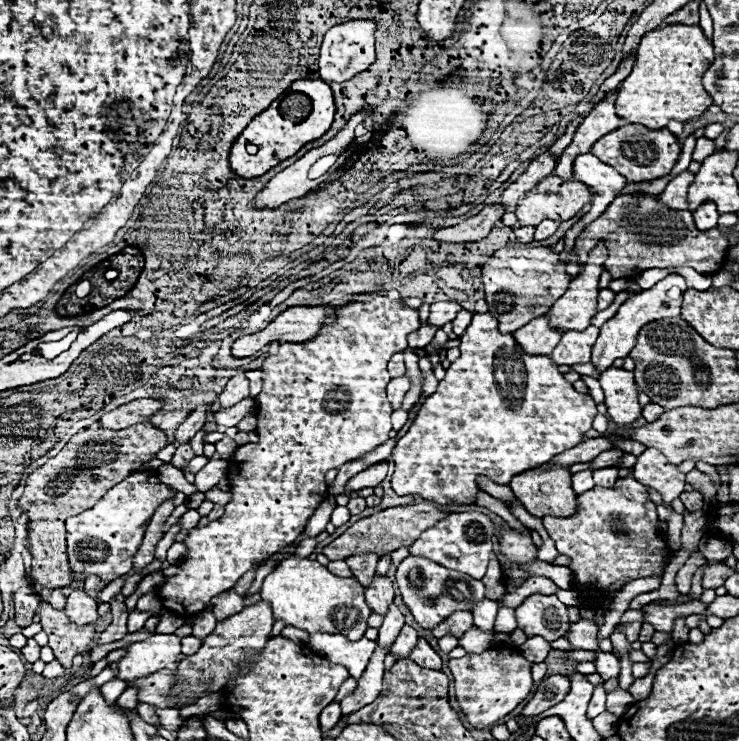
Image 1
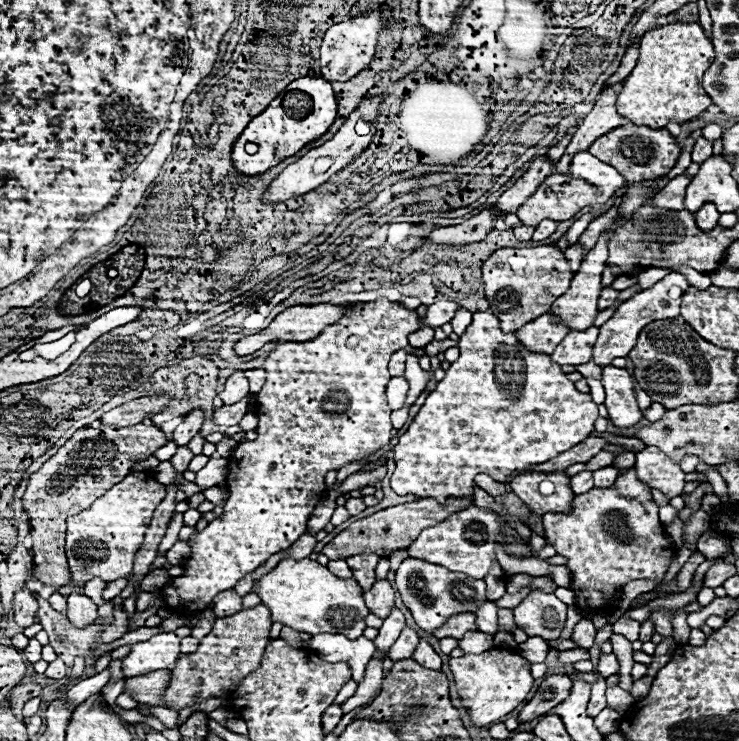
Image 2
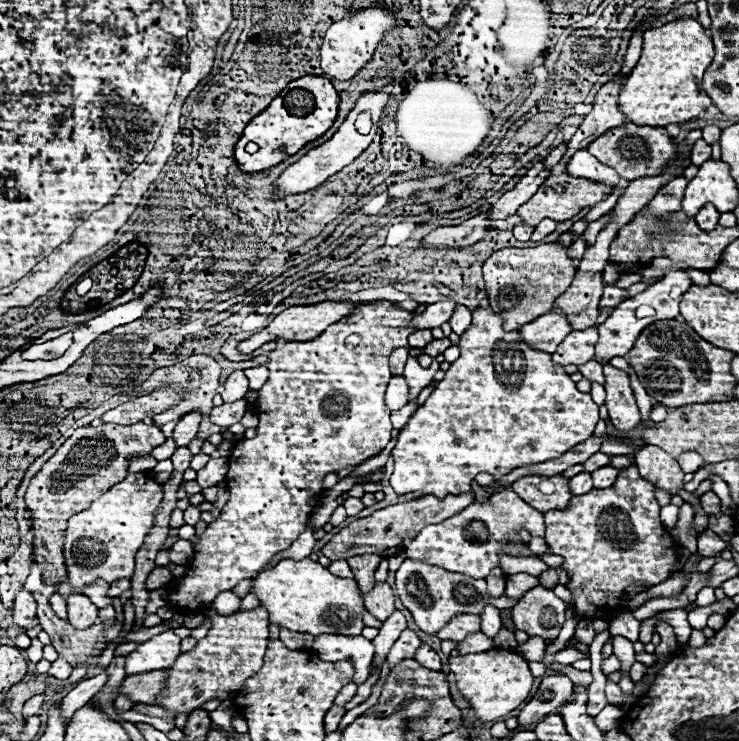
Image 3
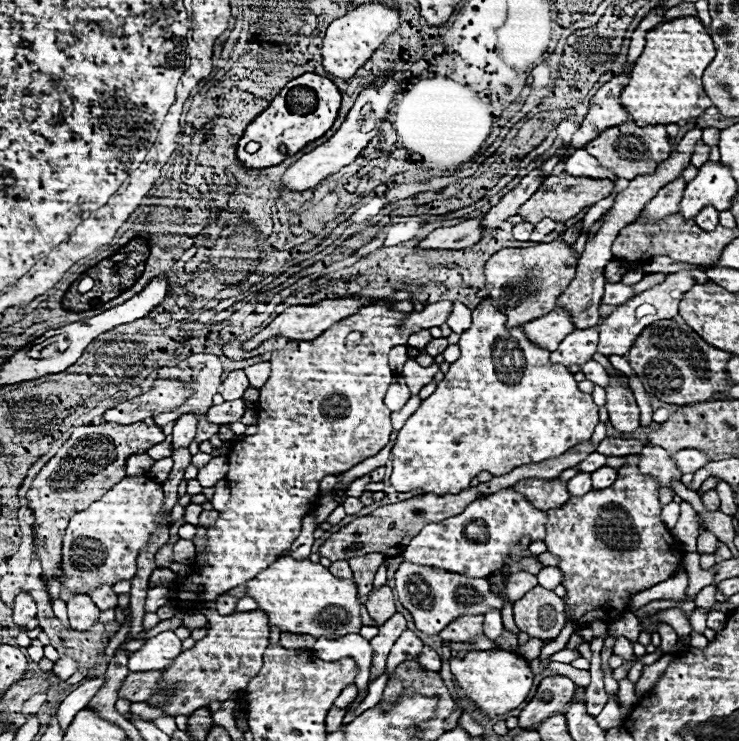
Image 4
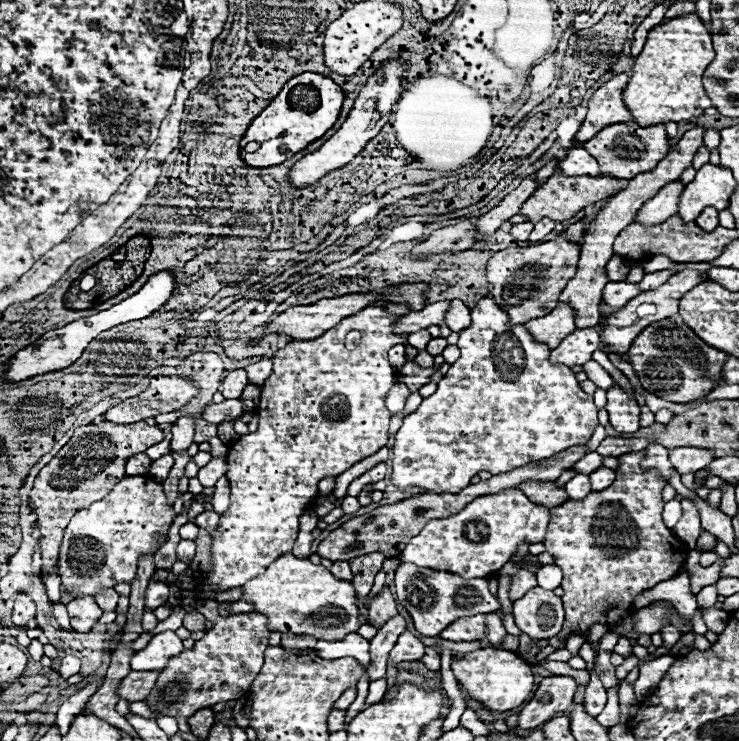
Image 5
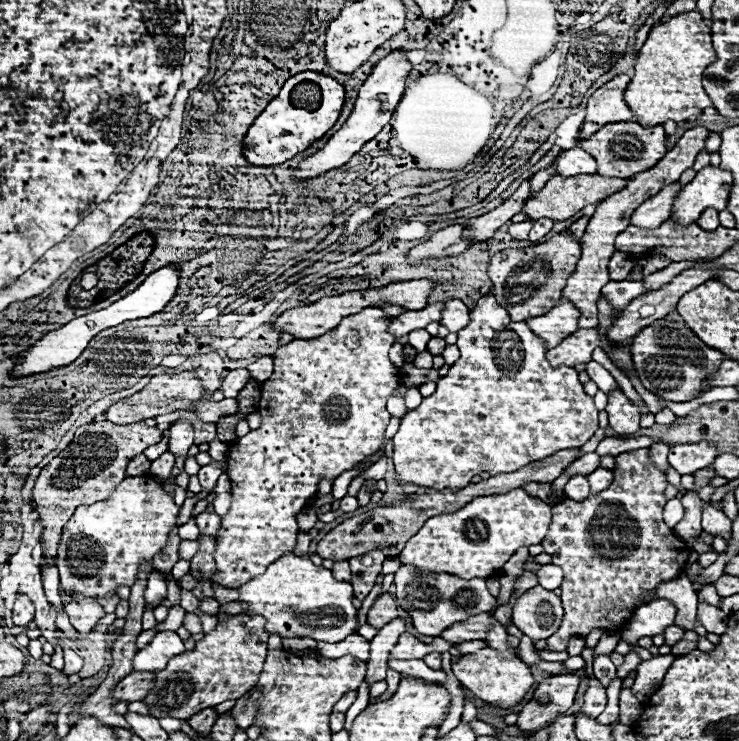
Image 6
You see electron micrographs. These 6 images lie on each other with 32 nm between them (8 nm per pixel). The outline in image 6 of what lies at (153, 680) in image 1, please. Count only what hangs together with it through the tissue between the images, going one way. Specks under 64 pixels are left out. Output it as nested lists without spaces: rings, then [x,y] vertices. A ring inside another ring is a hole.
[[[130,672],[126,678],[122,678],[114,690],[112,696],[114,700],[124,700],[124,702],[134,702],[134,700],[142,700],[148,690],[152,688],[152,680],[156,674],[138,674],[138,672]]]

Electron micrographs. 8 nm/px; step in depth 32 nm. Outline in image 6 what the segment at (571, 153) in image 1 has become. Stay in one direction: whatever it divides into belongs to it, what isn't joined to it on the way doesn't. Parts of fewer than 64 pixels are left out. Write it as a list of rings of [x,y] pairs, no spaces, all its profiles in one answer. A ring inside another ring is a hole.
[[[620,74],[590,96],[580,138],[588,138],[606,122],[628,122],[634,118],[632,110],[624,102],[624,92],[628,84],[630,84],[630,76]]]

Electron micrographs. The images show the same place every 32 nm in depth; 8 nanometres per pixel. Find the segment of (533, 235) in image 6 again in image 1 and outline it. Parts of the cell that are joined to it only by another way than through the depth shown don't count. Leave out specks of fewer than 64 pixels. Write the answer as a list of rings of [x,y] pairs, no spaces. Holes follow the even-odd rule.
[[[546,220],[546,222],[538,224],[534,240],[546,240],[546,238],[550,238],[556,232],[556,228],[558,228],[558,222],[554,222],[554,220]]]

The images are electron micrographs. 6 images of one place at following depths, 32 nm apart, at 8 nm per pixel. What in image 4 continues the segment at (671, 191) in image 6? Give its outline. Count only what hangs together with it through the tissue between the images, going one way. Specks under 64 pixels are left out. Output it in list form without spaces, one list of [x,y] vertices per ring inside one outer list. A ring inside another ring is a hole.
[[[682,178],[666,184],[666,186],[644,206],[644,210],[640,212],[640,218],[658,222],[658,220],[662,220],[662,218],[678,212],[678,210],[680,210],[680,198],[682,198],[684,186],[686,186],[686,182],[684,182]]]

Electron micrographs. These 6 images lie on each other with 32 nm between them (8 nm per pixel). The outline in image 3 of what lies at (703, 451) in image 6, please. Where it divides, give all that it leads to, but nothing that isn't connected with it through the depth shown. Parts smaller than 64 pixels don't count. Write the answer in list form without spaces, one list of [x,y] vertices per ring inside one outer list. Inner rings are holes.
[[[682,452],[676,460],[678,460],[678,464],[680,464],[680,468],[682,468],[684,474],[688,474],[688,472],[696,472],[700,466],[706,464],[704,458],[702,458],[700,454],[694,454],[694,452]]]

